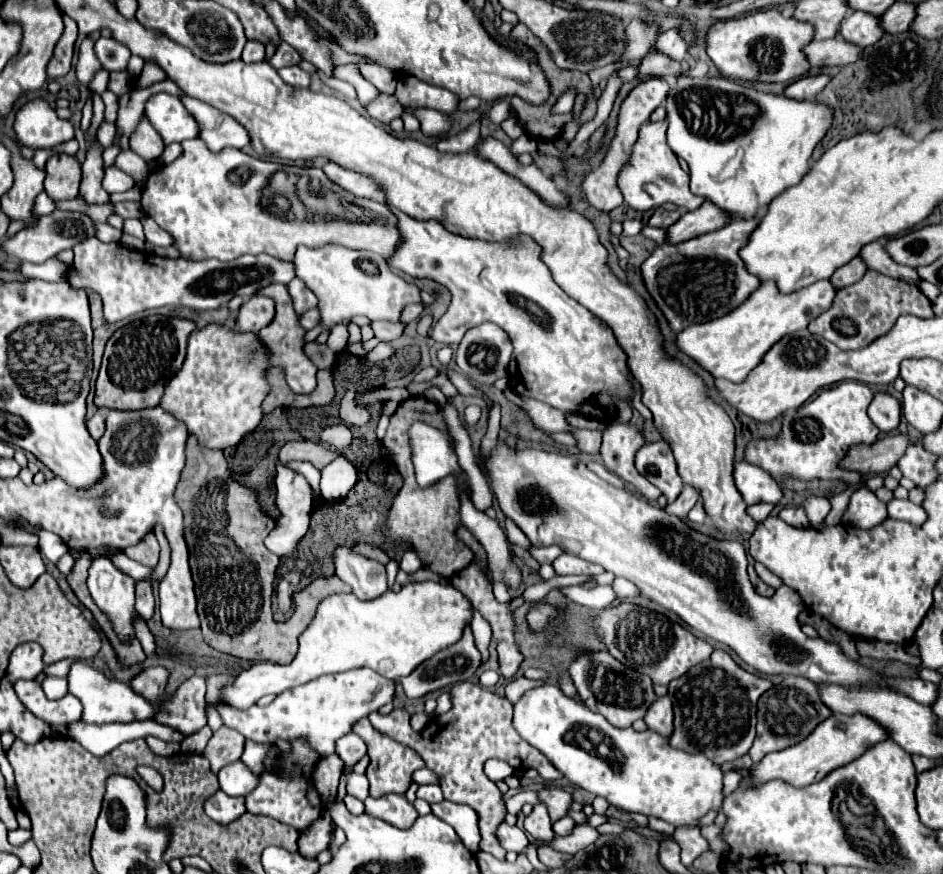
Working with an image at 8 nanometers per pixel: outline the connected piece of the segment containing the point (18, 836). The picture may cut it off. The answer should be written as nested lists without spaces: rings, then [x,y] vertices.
[[[16,829],[13,832],[8,831],[8,842],[10,842],[14,846],[21,846],[23,845],[26,841],[32,839],[32,831],[31,829],[29,830],[24,830],[24,829]]]

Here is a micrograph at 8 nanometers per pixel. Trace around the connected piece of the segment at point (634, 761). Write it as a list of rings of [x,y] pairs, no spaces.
[[[546,684],[524,692],[524,696],[514,704],[514,728],[528,744],[546,754],[572,784],[606,798],[612,806],[620,806],[628,812],[640,812],[644,816],[656,816],[674,826],[696,826],[700,816],[722,808],[722,772],[712,764],[712,760],[680,752],[678,748],[672,748],[664,736],[652,730],[636,732],[634,728],[616,728],[604,716],[594,714],[584,704],[568,698],[560,688]]]

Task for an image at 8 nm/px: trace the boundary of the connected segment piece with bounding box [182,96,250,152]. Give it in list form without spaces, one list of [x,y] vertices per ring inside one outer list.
[[[190,96],[182,98],[182,102],[192,112],[192,116],[200,120],[200,138],[212,152],[218,152],[226,146],[244,148],[250,144],[248,130],[226,112]]]

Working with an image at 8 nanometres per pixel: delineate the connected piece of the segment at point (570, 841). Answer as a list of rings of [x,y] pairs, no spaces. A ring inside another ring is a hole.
[[[576,826],[574,832],[570,832],[568,836],[556,836],[552,842],[538,844],[538,846],[550,846],[550,848],[556,848],[556,850],[566,852],[566,854],[576,854],[576,852],[580,852],[584,846],[592,844],[598,836],[600,836],[600,834],[596,832],[596,828]]]

